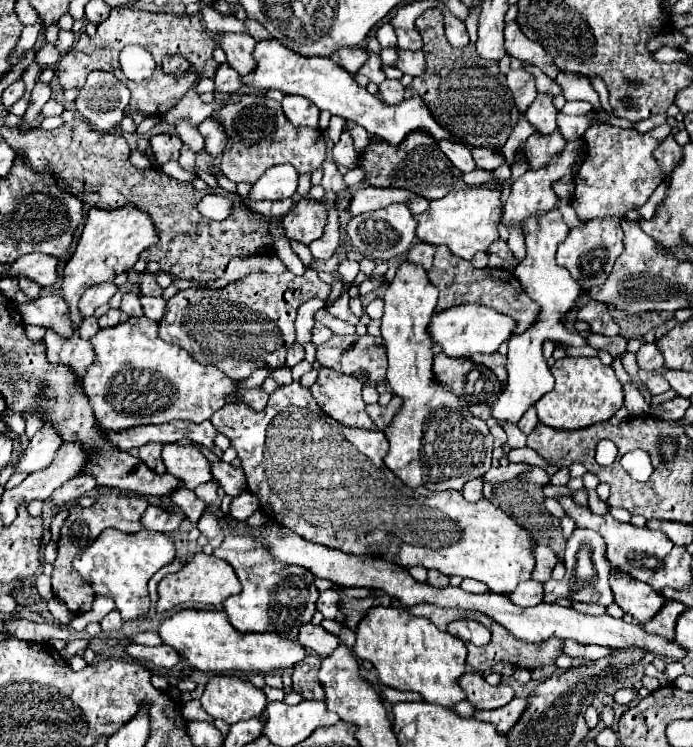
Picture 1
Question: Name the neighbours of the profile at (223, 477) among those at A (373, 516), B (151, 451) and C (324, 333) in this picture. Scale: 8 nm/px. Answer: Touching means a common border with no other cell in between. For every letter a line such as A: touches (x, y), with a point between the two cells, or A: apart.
A: touches (245, 478)
B: apart
C: apart

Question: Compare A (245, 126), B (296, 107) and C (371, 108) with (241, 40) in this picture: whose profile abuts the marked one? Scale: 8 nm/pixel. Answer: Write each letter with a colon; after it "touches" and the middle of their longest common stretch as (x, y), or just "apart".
A: apart
B: apart
C: touches (254, 62)

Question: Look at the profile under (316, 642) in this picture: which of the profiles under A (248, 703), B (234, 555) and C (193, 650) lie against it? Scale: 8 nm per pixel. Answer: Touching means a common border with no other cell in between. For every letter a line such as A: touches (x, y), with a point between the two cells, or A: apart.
A: apart
B: touches (299, 628)
C: touches (302, 645)

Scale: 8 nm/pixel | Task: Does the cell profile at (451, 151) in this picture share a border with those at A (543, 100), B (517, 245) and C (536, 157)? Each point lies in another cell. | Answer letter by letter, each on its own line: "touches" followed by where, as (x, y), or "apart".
A: apart
B: apart
C: apart

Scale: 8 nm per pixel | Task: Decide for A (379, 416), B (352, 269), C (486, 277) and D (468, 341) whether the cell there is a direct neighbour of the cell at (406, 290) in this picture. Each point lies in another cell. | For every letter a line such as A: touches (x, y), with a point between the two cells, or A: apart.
A: touches (397, 412)
B: apart
C: touches (435, 287)
D: touches (428, 327)

